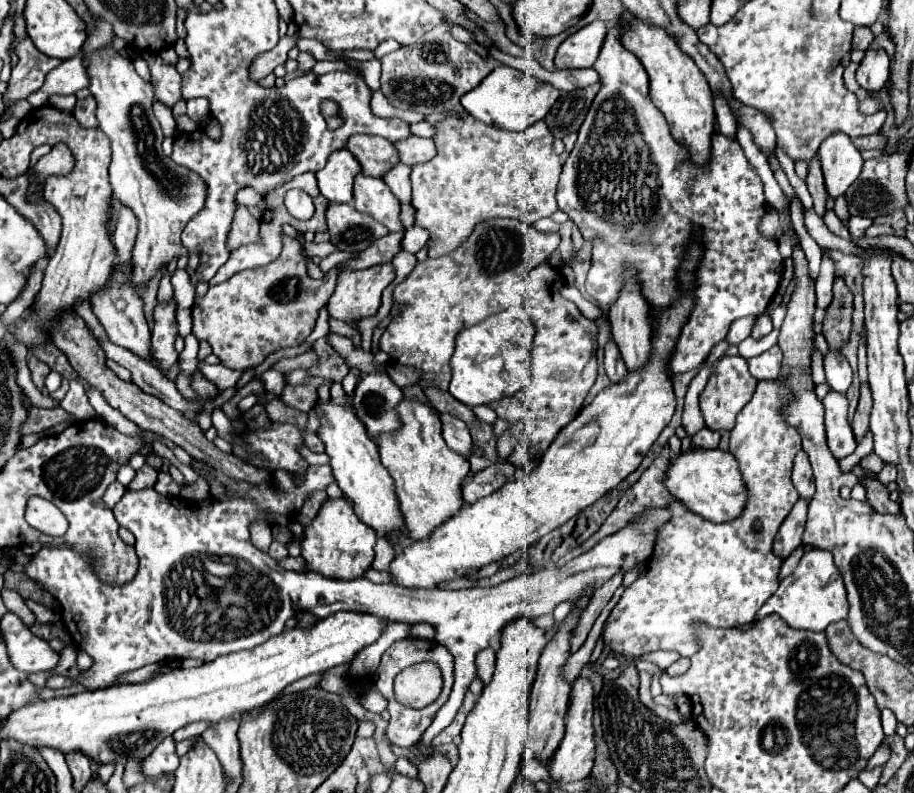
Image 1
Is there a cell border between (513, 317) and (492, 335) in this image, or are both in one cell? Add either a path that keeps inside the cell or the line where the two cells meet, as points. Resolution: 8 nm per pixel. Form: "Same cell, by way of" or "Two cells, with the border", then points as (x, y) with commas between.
Same cell, by way of (504, 327)

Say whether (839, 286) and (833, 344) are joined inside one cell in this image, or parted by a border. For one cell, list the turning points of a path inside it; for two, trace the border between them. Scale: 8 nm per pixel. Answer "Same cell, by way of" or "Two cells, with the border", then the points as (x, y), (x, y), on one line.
Same cell, by way of (831, 314)

